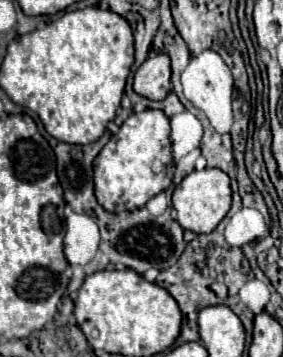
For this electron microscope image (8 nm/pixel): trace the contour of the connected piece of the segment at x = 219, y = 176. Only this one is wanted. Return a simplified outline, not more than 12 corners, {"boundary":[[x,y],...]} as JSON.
{"boundary":[[194,170],[174,190],[184,230],[210,234],[230,210],[230,180]]}

